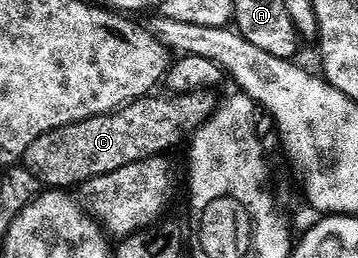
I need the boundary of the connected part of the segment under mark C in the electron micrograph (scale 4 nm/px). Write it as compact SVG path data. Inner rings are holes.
M199 89L178 94L174 99L167 95L140 97L138 101L132 101L114 113L74 121L72 125L41 135L41 139L29 147L22 164L33 171L33 175L37 175L44 186L55 191L70 190L70 185L82 186L83 182L92 181L95 177L122 174L122 169L138 161L147 163L163 155L166 149L173 148L182 137L190 138L215 113L217 100L214 95L207 89Z

